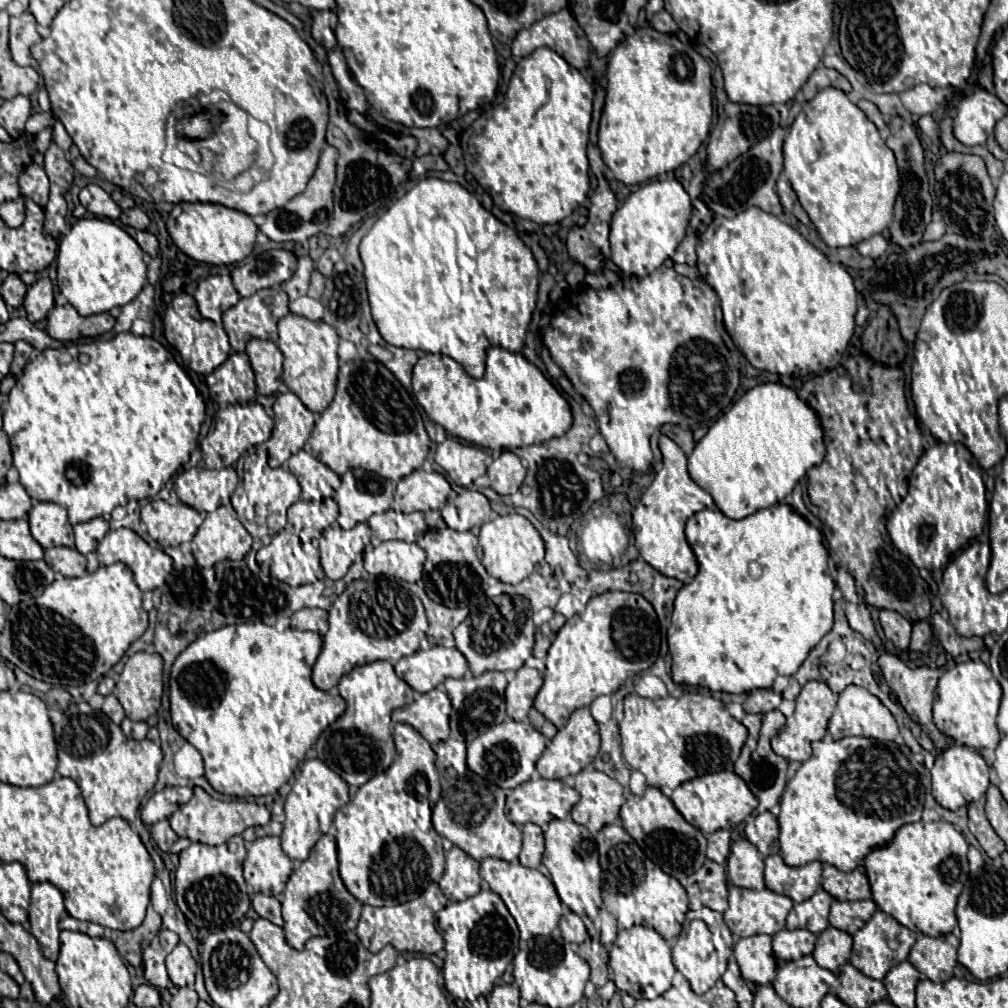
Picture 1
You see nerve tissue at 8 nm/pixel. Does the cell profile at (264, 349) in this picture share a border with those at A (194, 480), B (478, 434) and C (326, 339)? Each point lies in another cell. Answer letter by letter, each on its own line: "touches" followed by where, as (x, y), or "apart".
A: apart
B: apart
C: touches (282, 362)

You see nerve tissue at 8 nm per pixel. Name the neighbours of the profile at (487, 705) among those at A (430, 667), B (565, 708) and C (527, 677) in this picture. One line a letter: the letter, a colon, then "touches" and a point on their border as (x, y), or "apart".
A: touches (453, 678)
B: apart
C: touches (504, 700)

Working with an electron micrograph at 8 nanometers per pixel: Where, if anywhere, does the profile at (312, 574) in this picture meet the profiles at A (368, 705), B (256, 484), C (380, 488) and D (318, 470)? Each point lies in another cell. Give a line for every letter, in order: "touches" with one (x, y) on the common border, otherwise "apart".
A: apart
B: touches (285, 520)
C: touches (337, 504)
D: touches (319, 490)

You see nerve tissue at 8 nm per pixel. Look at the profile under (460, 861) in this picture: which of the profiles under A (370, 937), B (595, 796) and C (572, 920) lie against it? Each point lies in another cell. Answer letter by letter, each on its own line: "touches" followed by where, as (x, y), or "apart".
A: touches (443, 892)
B: apart
C: apart

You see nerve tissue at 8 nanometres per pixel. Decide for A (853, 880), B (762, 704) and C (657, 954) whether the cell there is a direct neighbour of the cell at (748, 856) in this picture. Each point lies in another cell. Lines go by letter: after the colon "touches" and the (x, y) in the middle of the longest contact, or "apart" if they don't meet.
A: apart
B: apart
C: apart

